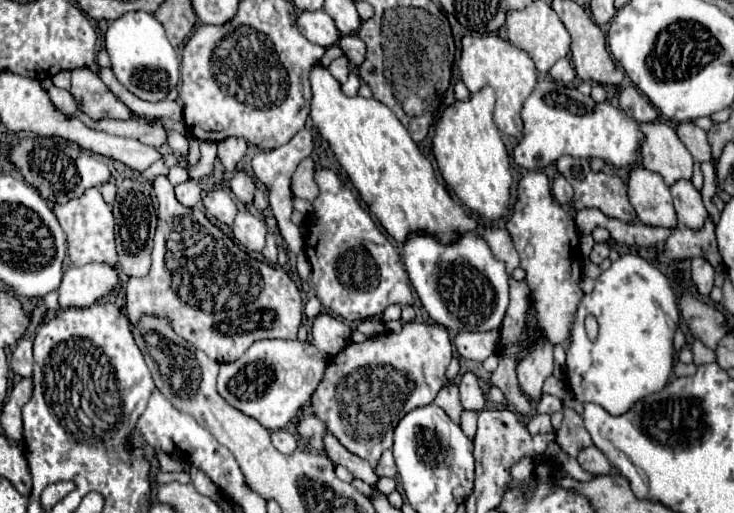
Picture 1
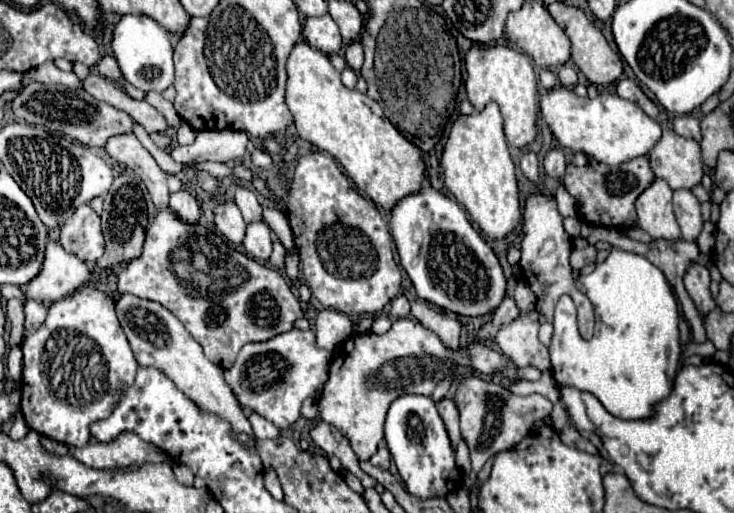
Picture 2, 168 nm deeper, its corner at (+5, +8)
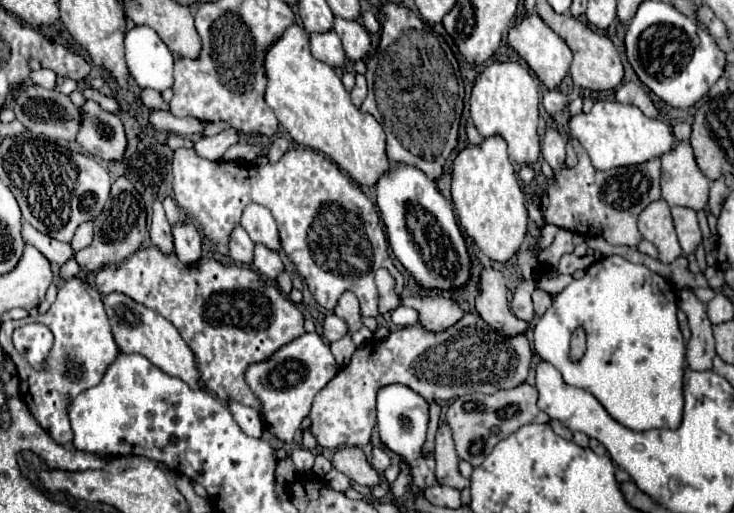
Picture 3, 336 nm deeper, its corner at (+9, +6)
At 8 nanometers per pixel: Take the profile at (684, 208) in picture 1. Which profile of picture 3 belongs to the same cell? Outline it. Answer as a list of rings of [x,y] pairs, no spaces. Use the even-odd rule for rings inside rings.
[[[674,207],[672,217],[674,217],[678,241],[680,241],[680,247],[682,247],[684,255],[694,253],[696,245],[702,241],[702,231],[698,227],[696,211],[690,209],[690,207]]]

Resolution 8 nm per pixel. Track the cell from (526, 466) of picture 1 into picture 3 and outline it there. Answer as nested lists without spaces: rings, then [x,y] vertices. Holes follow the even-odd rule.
[[[446,423],[438,427],[436,439],[434,439],[434,457],[436,457],[436,481],[440,485],[448,485],[454,489],[464,489],[470,487],[470,479],[460,475],[458,471],[458,455],[454,451],[454,441],[452,441],[452,431]]]

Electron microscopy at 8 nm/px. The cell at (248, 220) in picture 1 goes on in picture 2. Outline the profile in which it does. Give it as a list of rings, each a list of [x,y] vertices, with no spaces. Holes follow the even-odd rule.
[[[254,223],[246,227],[246,241],[244,249],[248,255],[252,255],[256,261],[266,261],[272,255],[272,231],[266,223]]]

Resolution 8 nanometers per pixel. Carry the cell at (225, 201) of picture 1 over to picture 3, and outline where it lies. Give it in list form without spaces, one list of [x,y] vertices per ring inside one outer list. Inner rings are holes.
[[[238,225],[234,227],[234,231],[230,233],[230,247],[228,247],[228,255],[236,261],[236,263],[252,263],[252,253],[254,253],[254,241],[246,235],[246,231]]]

